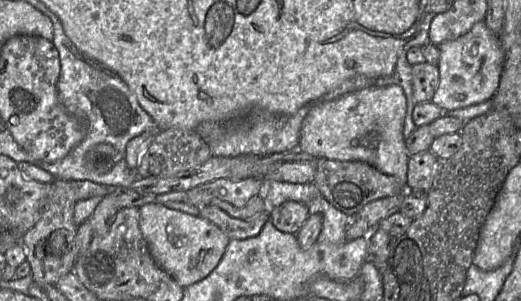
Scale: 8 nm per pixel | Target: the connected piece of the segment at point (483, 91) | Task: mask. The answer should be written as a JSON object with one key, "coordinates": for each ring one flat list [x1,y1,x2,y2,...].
{"coordinates":[[485,21,474,24,469,32,437,46,439,50,439,85,432,102,442,110,454,110,490,101,499,86,505,61,500,35,494,34]]}

